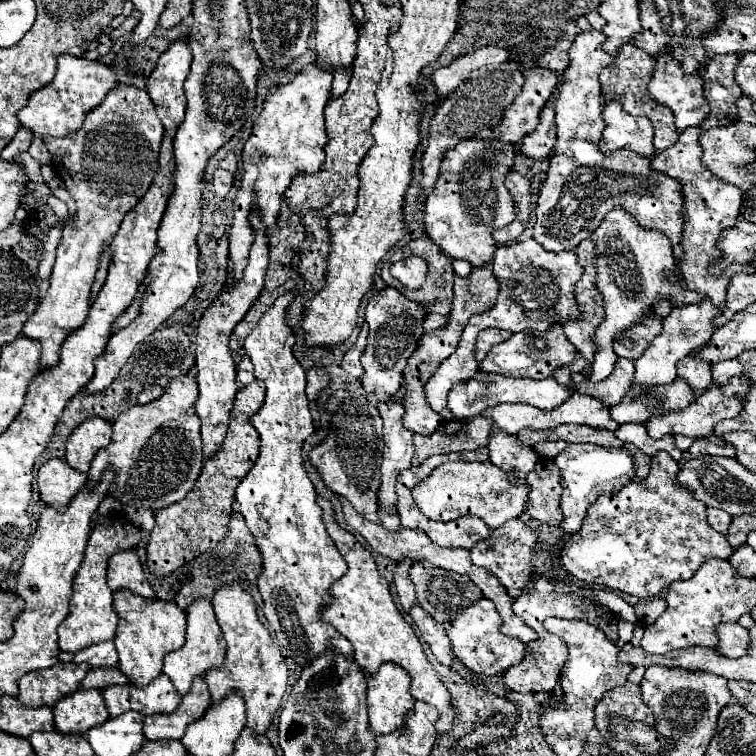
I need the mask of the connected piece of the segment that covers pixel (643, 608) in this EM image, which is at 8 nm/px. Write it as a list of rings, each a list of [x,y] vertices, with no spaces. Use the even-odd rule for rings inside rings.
[[[652,598],[652,600],[642,600],[640,604],[634,606],[636,610],[636,618],[642,622],[642,626],[652,624],[656,618],[660,618],[660,614],[666,610],[666,600],[662,598]]]

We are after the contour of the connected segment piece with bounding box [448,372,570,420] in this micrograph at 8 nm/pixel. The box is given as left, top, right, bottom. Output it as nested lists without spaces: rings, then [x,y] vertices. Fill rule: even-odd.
[[[478,372],[474,376],[474,380],[468,380],[466,384],[458,384],[458,388],[452,388],[450,396],[448,396],[448,408],[454,414],[454,418],[462,420],[462,418],[472,418],[482,414],[486,408],[504,404],[504,402],[522,402],[522,404],[530,404],[536,406],[540,410],[554,410],[560,404],[564,404],[564,400],[570,398],[568,388],[564,388],[564,384],[560,384],[554,378],[544,378],[544,380],[510,380],[498,374],[484,374]]]

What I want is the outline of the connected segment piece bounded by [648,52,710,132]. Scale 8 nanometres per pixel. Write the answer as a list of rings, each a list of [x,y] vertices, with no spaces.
[[[666,52],[666,56],[658,56],[656,58],[656,68],[654,68],[654,76],[648,84],[648,94],[656,104],[662,104],[666,108],[670,108],[674,112],[674,124],[676,130],[682,132],[688,126],[700,126],[702,120],[708,116],[710,108],[708,102],[704,98],[704,84],[702,78],[698,74],[690,74],[686,76],[680,70],[680,64],[676,64],[676,60]]]

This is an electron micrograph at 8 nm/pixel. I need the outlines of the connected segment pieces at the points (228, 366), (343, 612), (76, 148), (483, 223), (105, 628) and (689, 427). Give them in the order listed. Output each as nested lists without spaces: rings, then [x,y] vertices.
[[[252,212],[250,222],[252,222],[256,234],[254,234],[248,264],[244,270],[244,278],[236,286],[230,286],[228,290],[220,292],[218,298],[210,304],[210,308],[204,312],[204,316],[200,318],[200,324],[198,324],[198,340],[196,340],[198,400],[194,402],[194,410],[200,418],[204,458],[212,458],[218,452],[218,448],[222,446],[224,436],[226,436],[228,426],[230,426],[230,410],[234,406],[234,398],[238,392],[238,388],[236,388],[236,366],[234,366],[234,360],[232,360],[230,348],[228,348],[230,334],[232,334],[234,326],[250,310],[250,306],[254,304],[254,300],[260,296],[260,292],[264,288],[264,276],[266,276],[266,264],[268,264],[268,236],[266,236],[266,228],[260,222],[256,212]]]
[[[316,496],[316,502],[322,508],[322,520],[326,524],[330,538],[334,540],[338,552],[344,556],[348,564],[348,572],[330,586],[332,602],[322,610],[322,620],[332,624],[352,644],[354,660],[368,674],[374,674],[382,662],[396,662],[402,668],[406,668],[406,672],[412,678],[412,698],[438,708],[440,716],[436,722],[436,730],[448,732],[454,726],[456,716],[456,712],[450,706],[450,694],[446,692],[446,686],[438,680],[438,674],[434,672],[428,658],[424,656],[422,644],[414,634],[412,626],[402,618],[400,610],[396,608],[392,594],[388,590],[388,582],[380,576],[372,554],[356,540],[356,536],[352,536],[336,524],[336,514],[330,500]]]
[[[118,84],[108,92],[106,100],[94,108],[94,112],[86,114],[84,126],[78,132],[66,138],[42,138],[52,154],[56,172],[70,196],[76,200],[76,216],[64,226],[62,242],[56,250],[50,288],[22,330],[26,338],[42,344],[38,372],[54,368],[60,362],[62,342],[86,322],[90,310],[88,298],[98,270],[100,252],[112,242],[126,212],[138,204],[152,184],[158,172],[162,134],[164,128],[148,92]]]
[[[474,136],[462,140],[444,156],[440,178],[426,200],[424,228],[442,254],[456,260],[468,260],[472,268],[484,268],[494,262],[496,242],[492,232],[510,224],[516,216],[510,192],[504,186],[506,174],[514,166],[514,144],[492,136]]]
[[[100,518],[96,528],[92,530],[86,550],[84,550],[84,560],[74,576],[72,584],[72,598],[70,598],[70,612],[66,620],[58,626],[58,648],[66,652],[78,652],[86,646],[100,644],[106,640],[114,638],[118,616],[114,616],[112,610],[112,592],[106,588],[106,566],[112,554],[128,548],[136,548],[140,542],[140,530],[128,522],[126,518]]]
[[[744,374],[732,378],[728,384],[724,386],[718,386],[718,384],[712,384],[708,390],[704,390],[698,400],[696,400],[696,408],[698,410],[682,410],[682,412],[674,412],[674,414],[668,414],[664,418],[654,418],[652,422],[648,422],[648,432],[650,436],[654,438],[660,438],[660,436],[666,436],[666,434],[684,434],[684,436],[692,436],[692,438],[700,438],[700,436],[712,436],[714,434],[714,426],[716,422],[724,420],[724,418],[734,418],[742,412],[744,404],[746,404],[746,394],[750,392],[752,388],[752,380],[748,380]]]

